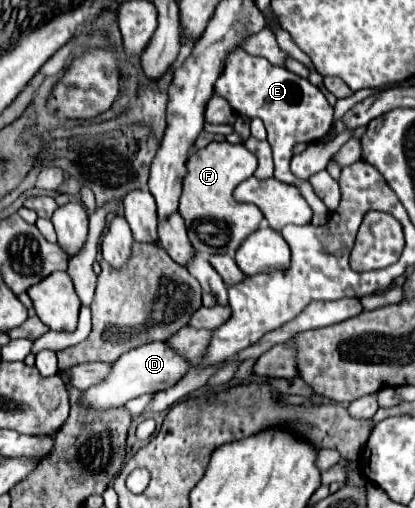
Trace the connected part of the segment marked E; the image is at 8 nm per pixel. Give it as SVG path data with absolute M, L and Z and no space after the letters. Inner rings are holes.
M233 50L225 58L225 66L221 76L215 82L215 92L229 100L233 108L237 108L239 114L245 114L249 118L261 118L267 128L267 142L273 150L275 160L275 178L281 182L293 182L297 188L301 188L301 194L309 202L313 210L313 226L321 226L329 220L329 210L321 200L313 194L311 184L301 184L291 172L289 162L293 158L293 148L299 142L315 142L329 134L333 126L333 106L327 102L325 94L309 84L309 80L289 72L283 66L273 66L269 60L261 56L251 56L245 50Z

